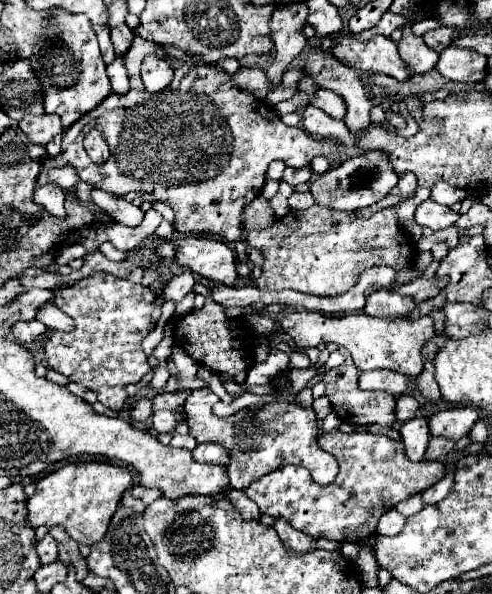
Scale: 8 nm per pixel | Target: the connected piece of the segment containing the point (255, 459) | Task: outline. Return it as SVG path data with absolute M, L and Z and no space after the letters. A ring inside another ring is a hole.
M284 387L284 393L278 401L266 403L260 413L250 413L248 409L238 411L232 417L220 419L210 409L218 401L218 397L210 389L192 391L188 403L184 405L186 421L190 425L190 435L196 437L198 443L220 443L232 455L232 463L228 465L230 485L234 489L244 489L266 473L276 471L284 465L302 465L312 473L312 479L320 485L328 485L338 475L338 463L334 455L324 453L318 447L318 421L312 409L302 409L296 403L292 387Z

